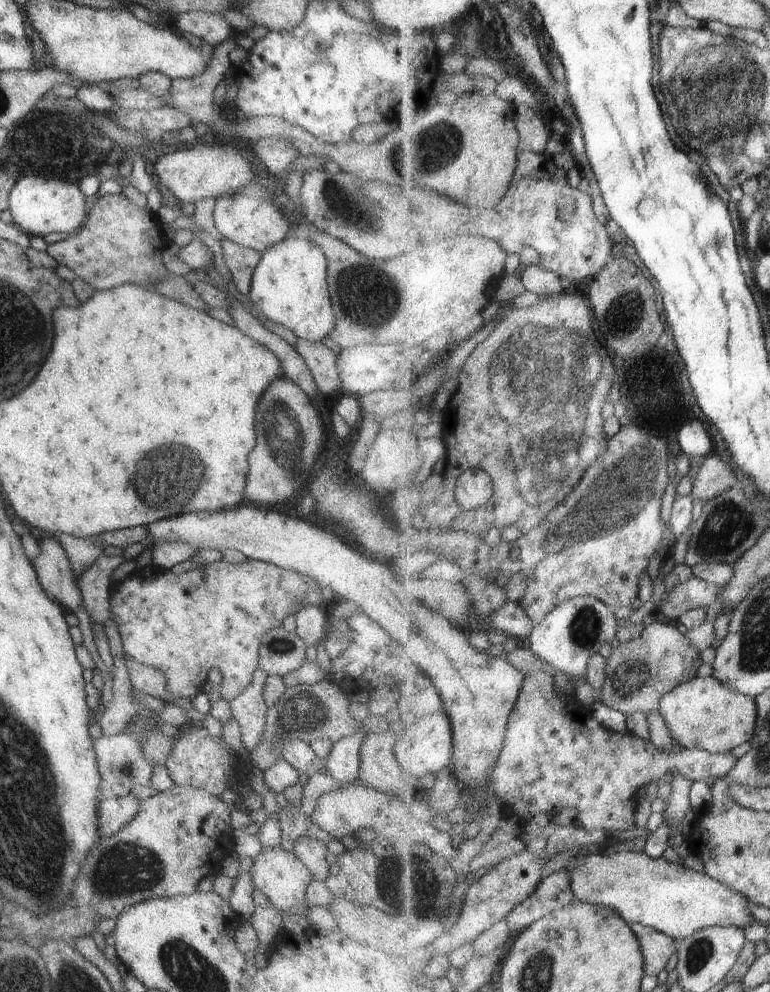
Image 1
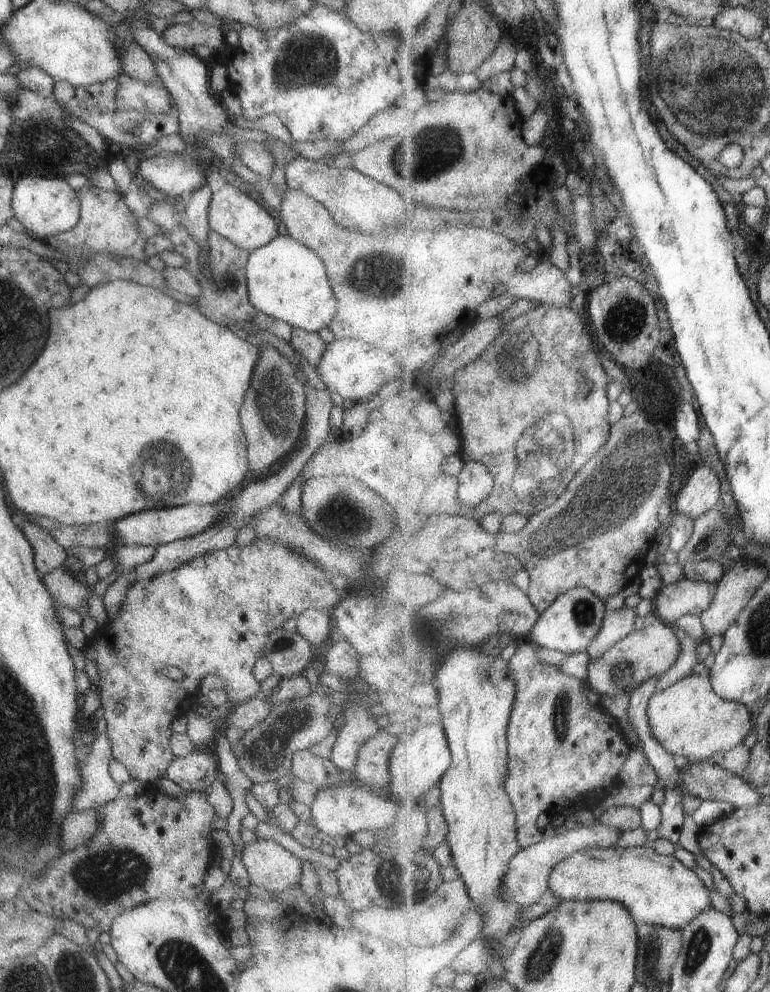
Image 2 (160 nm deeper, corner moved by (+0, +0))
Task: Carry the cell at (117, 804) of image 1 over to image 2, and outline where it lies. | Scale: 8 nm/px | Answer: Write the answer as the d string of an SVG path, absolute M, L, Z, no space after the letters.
M96 808L81 811L69 811L61 822L61 848L71 851L78 845L85 844L97 832L99 814Z

